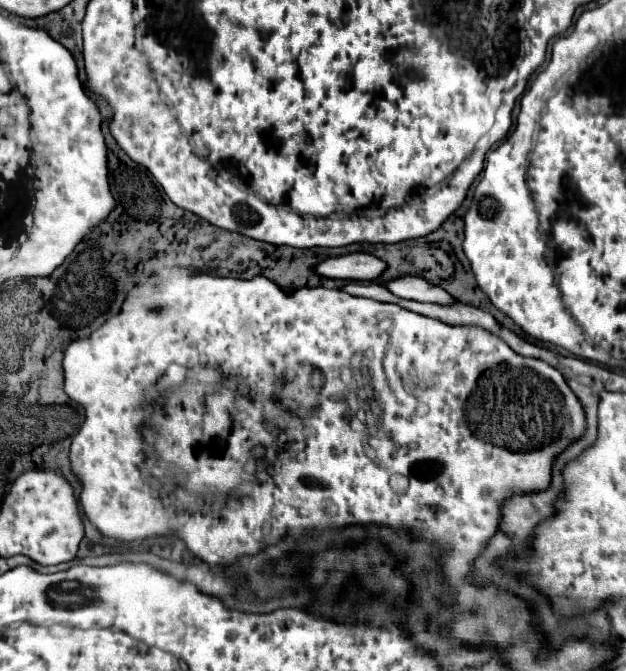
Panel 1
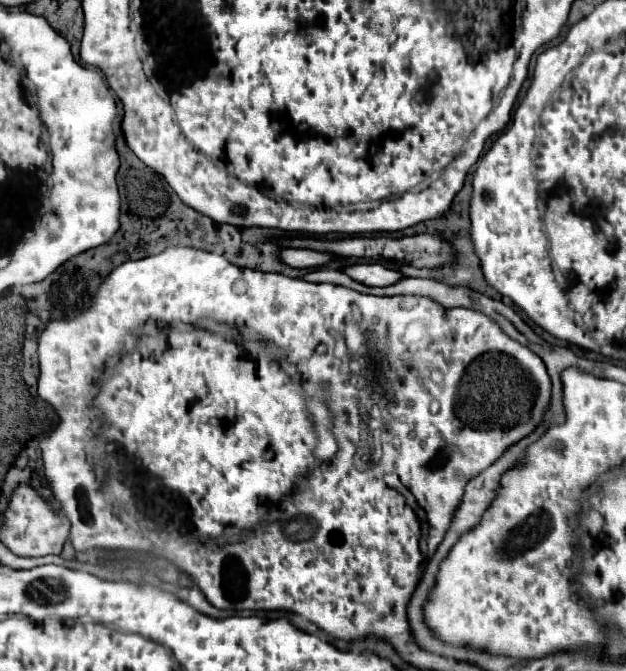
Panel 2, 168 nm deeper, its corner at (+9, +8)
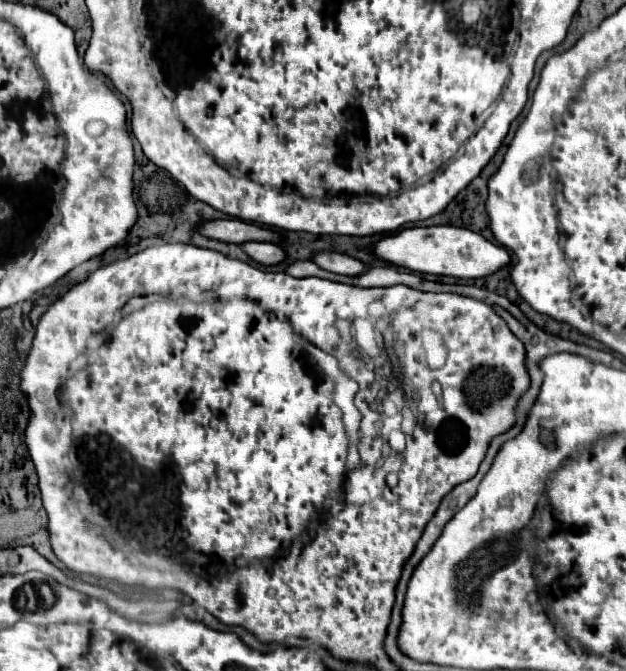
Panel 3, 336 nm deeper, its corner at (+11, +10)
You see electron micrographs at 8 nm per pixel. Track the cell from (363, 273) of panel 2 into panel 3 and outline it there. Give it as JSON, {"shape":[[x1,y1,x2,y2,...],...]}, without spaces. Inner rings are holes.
{"shape":[[317,253,313,257,313,261,327,269,327,271,333,271,333,273,339,273,339,275,351,275,351,277,357,277,365,271,365,265,349,255,343,255,343,253]]}

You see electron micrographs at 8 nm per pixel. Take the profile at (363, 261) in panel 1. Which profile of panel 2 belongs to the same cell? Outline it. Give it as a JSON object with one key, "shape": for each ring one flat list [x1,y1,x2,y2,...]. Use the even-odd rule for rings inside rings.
{"shape":[[281,249,279,259,289,267,309,269,309,267,315,267,315,265,317,267,325,265,329,259,333,259,333,255,311,251,311,249]]}

